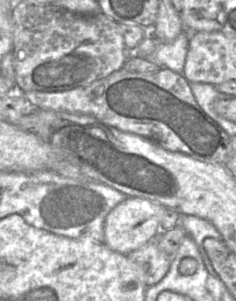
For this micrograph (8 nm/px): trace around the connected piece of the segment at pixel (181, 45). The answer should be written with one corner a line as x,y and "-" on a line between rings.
185,30
172,42
158,43
154,52
145,59
157,64
160,68
183,74
189,41
194,33
196,33
194,30

